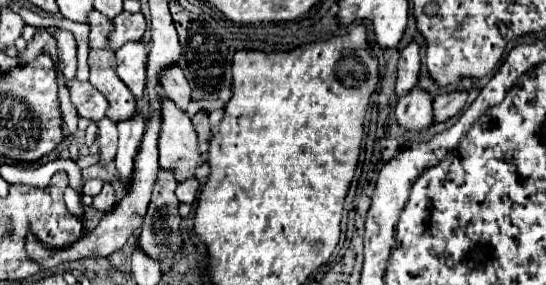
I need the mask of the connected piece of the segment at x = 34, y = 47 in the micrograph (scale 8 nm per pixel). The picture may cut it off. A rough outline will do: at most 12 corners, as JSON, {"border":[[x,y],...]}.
{"border":[[46,29],[36,31],[18,63],[30,63],[40,53],[56,59],[56,41]]}

